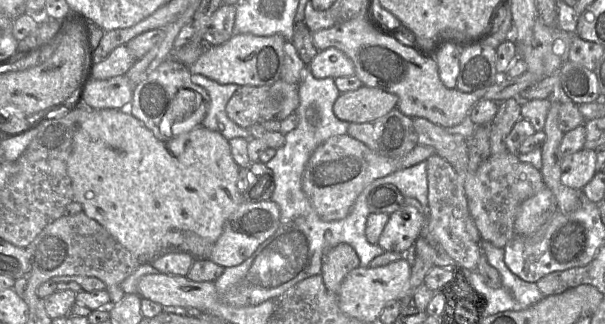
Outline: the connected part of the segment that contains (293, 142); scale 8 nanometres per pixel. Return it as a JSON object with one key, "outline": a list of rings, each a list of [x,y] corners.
{"outline":[[[307,66],[304,78],[299,84],[299,105],[294,111],[298,116],[298,125],[284,134],[284,145],[266,163],[273,172],[275,189],[271,200],[279,206],[280,225],[249,258],[239,265],[226,267],[214,281],[219,299],[223,303],[232,307],[244,307],[275,300],[298,282],[321,274],[323,255],[340,243],[354,248],[362,267],[369,266],[375,257],[385,252],[379,244],[369,243],[365,236],[366,220],[370,214],[367,205],[370,185],[359,194],[344,219],[329,222],[319,218],[302,190],[301,176],[316,148],[333,136],[347,134],[350,123],[338,119],[333,112],[333,105],[339,95],[334,78],[317,79]]]}

